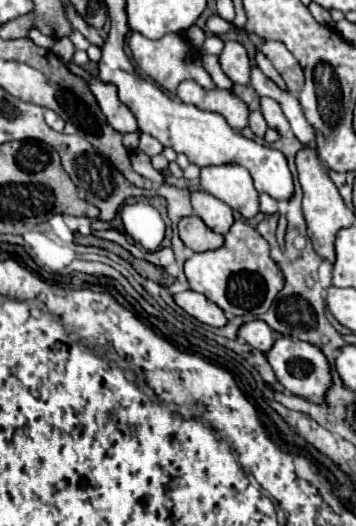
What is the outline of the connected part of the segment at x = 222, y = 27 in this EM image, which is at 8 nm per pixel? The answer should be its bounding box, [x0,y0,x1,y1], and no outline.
[206,16,234,36]

